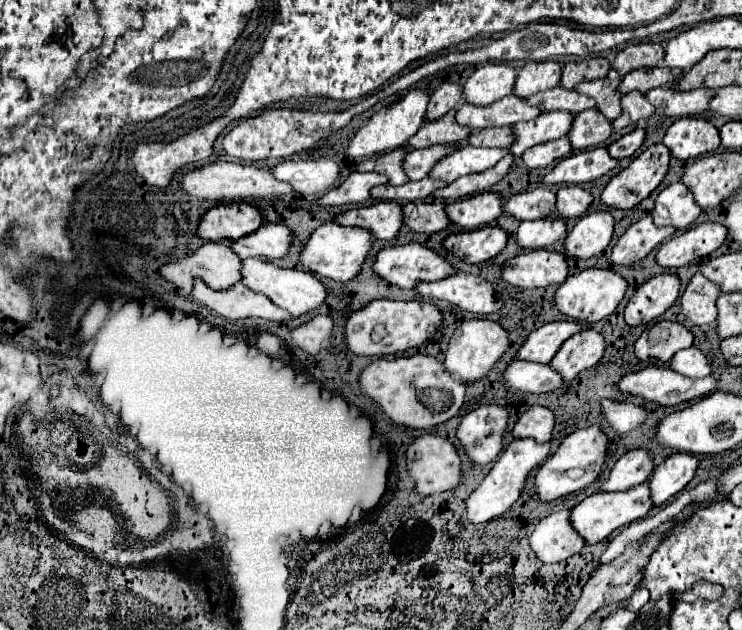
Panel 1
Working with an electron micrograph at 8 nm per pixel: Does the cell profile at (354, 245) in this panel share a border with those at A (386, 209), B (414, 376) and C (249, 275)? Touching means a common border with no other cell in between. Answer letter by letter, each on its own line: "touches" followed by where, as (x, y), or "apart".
A: touches (355, 226)
B: apart
C: touches (312, 273)

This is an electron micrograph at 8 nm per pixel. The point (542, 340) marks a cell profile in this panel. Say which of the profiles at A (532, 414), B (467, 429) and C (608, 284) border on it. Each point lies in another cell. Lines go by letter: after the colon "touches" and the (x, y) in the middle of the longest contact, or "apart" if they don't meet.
A: apart
B: apart
C: touches (573, 320)

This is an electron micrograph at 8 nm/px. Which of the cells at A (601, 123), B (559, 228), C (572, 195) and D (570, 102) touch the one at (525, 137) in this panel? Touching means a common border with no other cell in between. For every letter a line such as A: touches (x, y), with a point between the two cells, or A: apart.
A: touches (571, 125)
B: apart
C: apart
D: touches (559, 110)

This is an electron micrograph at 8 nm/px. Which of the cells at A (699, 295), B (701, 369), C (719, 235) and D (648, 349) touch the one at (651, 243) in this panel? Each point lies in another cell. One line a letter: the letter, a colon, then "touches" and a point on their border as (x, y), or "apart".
A: apart
B: apart
C: touches (669, 237)
D: apart

